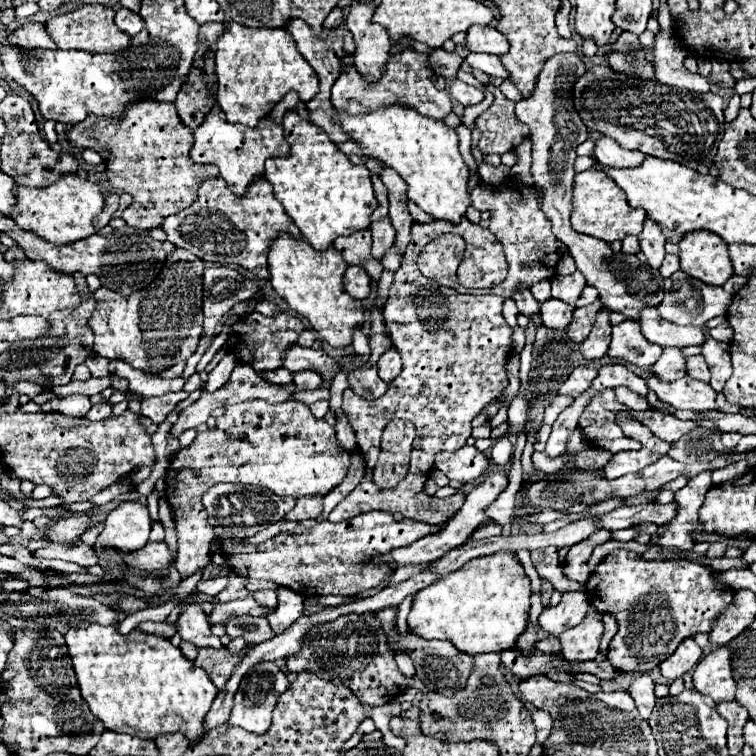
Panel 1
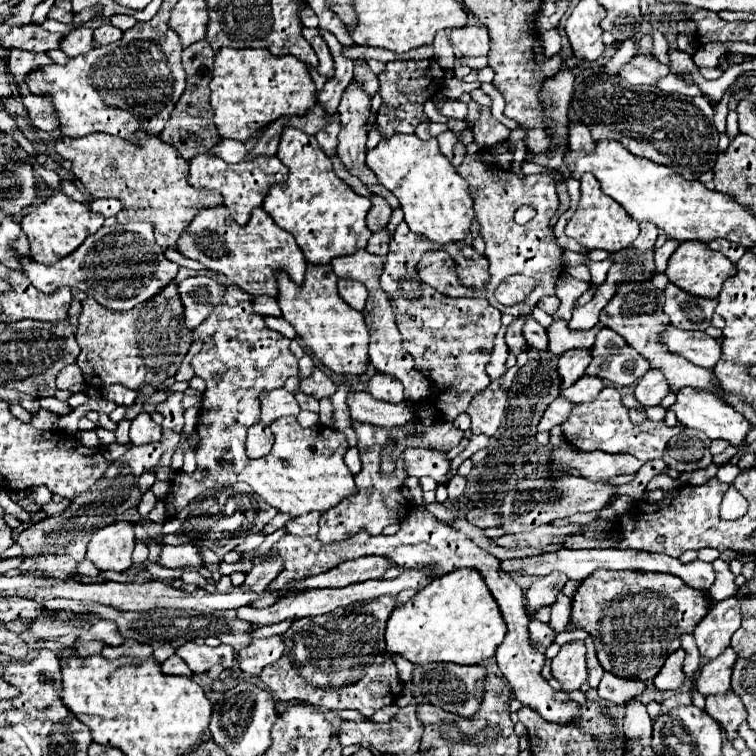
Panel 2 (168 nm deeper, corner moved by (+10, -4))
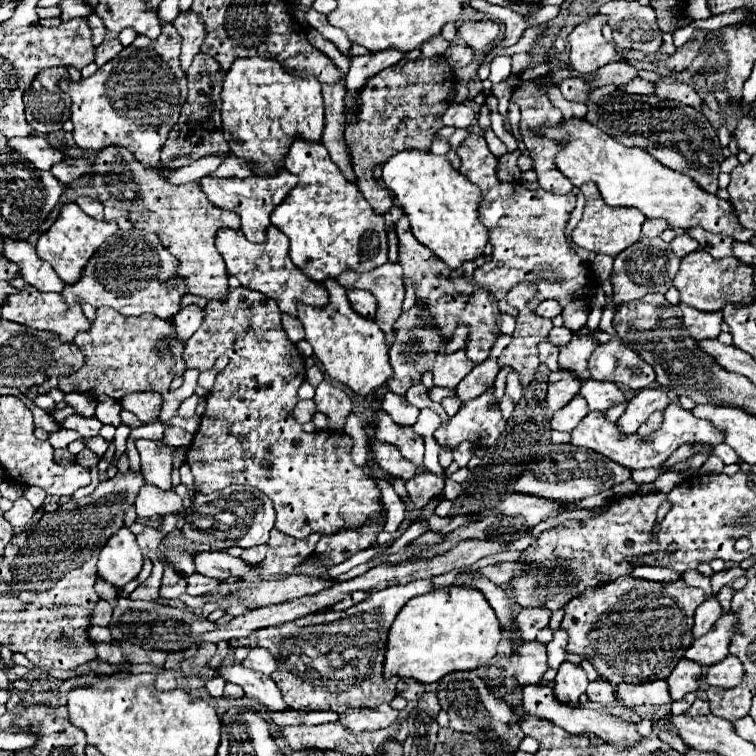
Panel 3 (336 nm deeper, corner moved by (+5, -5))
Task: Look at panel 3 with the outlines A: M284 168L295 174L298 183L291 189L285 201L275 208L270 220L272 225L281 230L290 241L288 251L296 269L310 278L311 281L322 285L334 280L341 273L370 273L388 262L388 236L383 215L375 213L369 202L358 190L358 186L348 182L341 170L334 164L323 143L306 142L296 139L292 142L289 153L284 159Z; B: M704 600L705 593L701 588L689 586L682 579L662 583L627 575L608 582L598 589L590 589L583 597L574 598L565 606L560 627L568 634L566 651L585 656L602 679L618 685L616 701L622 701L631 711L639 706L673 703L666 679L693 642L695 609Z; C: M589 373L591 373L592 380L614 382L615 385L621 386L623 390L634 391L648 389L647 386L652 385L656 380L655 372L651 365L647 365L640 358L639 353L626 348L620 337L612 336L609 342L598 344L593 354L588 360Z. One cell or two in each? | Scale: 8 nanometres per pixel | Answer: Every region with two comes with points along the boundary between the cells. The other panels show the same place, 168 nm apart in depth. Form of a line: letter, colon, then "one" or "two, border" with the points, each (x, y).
A: one
B: two, border (665, 679), (654, 679), (643, 683), (623, 682), (617, 684)
C: one

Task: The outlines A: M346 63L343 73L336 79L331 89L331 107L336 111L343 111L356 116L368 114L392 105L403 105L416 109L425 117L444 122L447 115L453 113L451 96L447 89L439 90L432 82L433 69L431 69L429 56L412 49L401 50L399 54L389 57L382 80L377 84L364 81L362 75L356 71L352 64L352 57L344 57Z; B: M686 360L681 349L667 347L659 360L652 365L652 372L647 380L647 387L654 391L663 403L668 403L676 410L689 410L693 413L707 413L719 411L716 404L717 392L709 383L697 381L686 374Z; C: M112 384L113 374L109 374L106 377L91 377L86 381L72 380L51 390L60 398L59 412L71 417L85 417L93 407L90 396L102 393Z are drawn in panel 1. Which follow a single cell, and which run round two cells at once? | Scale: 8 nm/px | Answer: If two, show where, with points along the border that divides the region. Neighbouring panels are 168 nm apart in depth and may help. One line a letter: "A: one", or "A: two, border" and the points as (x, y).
A: one
B: two, border (651, 374), (653, 373), (661, 380), (666, 381), (675, 380), (686, 375)
C: two, border (89, 396), (74, 393), (60, 398)

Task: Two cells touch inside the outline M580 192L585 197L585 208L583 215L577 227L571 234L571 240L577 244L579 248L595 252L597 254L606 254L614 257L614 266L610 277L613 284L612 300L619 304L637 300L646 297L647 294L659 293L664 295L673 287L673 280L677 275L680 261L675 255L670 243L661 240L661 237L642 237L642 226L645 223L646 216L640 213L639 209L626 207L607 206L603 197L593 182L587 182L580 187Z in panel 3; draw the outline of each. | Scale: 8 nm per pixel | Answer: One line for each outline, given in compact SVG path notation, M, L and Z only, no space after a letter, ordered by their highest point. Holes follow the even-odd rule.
M593 182L583 184L580 192L585 197L585 208L581 221L571 234L571 240L579 248L615 257L616 254L620 254L622 250L626 250L628 246L642 238L642 226L646 216L640 213L639 209L607 206L597 185Z
M642 237L638 242L632 243L626 250L622 250L620 254L614 257L614 266L610 277L611 284L613 284L612 300L619 304L637 300L646 297L647 294L659 293L664 295L669 289L673 287L673 280L677 275L680 261L675 255L670 243L661 240L661 237Z

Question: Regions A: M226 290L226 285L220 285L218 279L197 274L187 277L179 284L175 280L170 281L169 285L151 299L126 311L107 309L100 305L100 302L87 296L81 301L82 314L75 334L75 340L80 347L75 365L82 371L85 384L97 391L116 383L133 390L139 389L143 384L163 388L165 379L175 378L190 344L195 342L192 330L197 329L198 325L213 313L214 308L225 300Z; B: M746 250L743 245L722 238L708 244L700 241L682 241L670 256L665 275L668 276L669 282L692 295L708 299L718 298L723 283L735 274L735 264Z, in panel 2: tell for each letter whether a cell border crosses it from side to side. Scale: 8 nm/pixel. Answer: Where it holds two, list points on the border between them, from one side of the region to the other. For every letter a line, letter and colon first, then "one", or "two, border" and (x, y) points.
A: two, border (179, 284), (177, 290), (184, 310), (183, 322), (191, 330)
B: two, border (706, 244), (720, 252), (734, 264)

